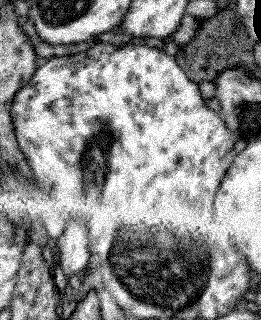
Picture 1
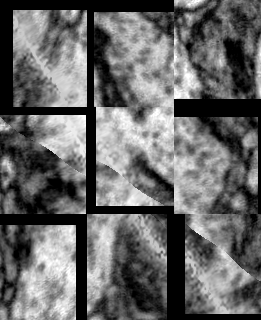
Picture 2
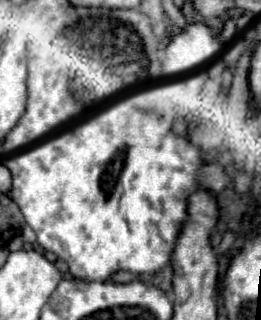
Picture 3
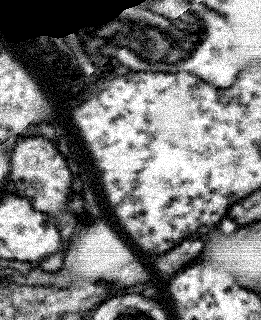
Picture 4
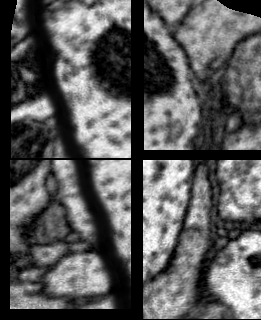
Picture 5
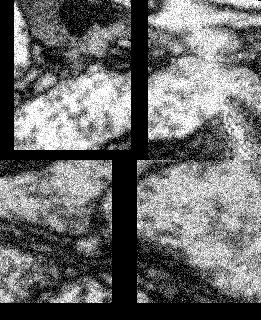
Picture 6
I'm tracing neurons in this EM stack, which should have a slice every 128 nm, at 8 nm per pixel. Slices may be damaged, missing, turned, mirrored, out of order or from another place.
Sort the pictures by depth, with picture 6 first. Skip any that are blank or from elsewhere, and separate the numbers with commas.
6, 2, 3, 1, 5, 4

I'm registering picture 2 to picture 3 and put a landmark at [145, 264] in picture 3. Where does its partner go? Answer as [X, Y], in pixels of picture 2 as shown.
[73, 45]

